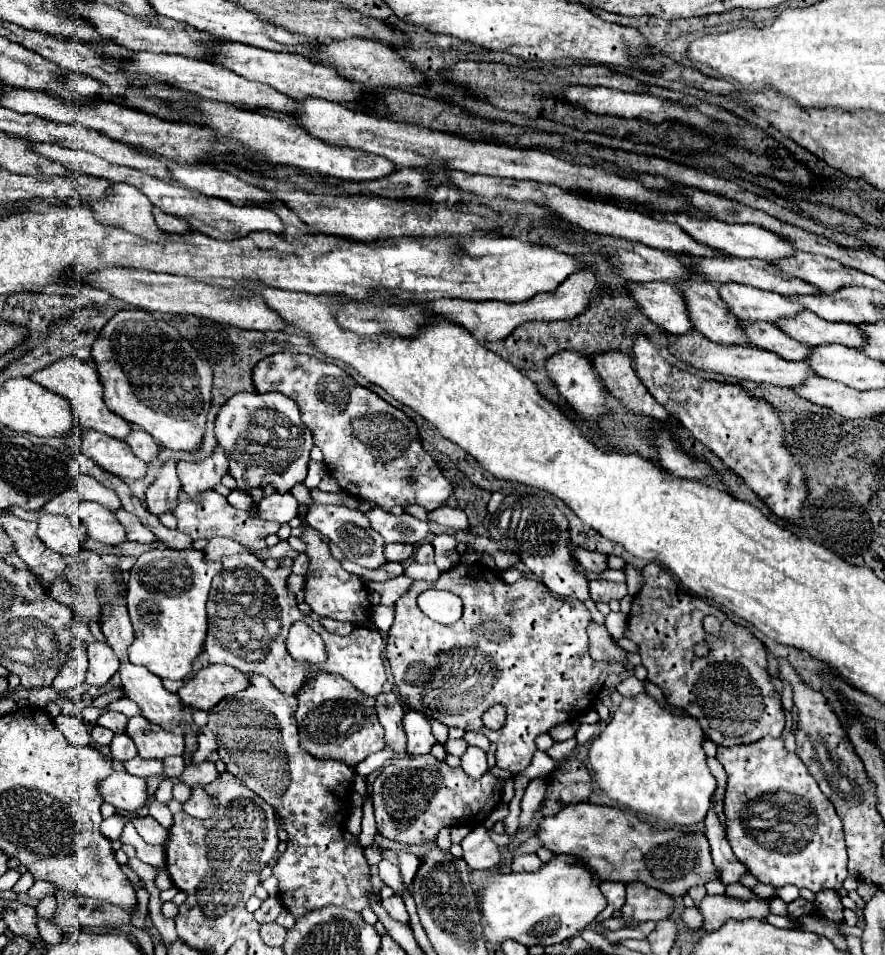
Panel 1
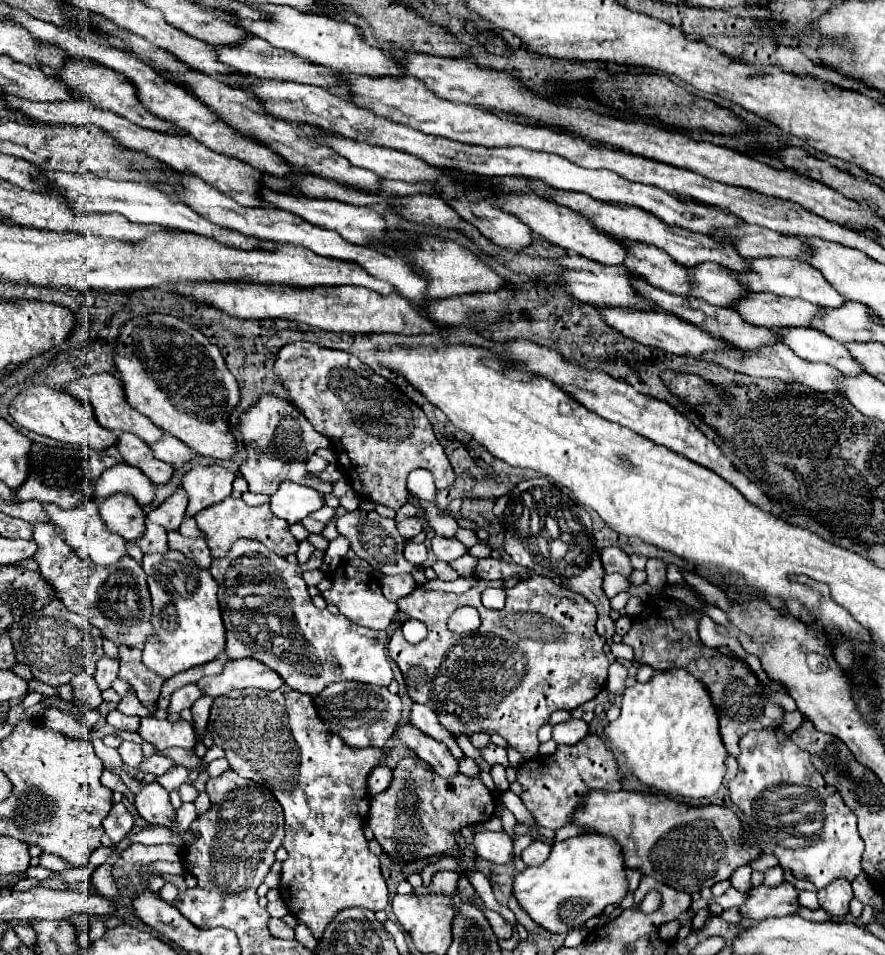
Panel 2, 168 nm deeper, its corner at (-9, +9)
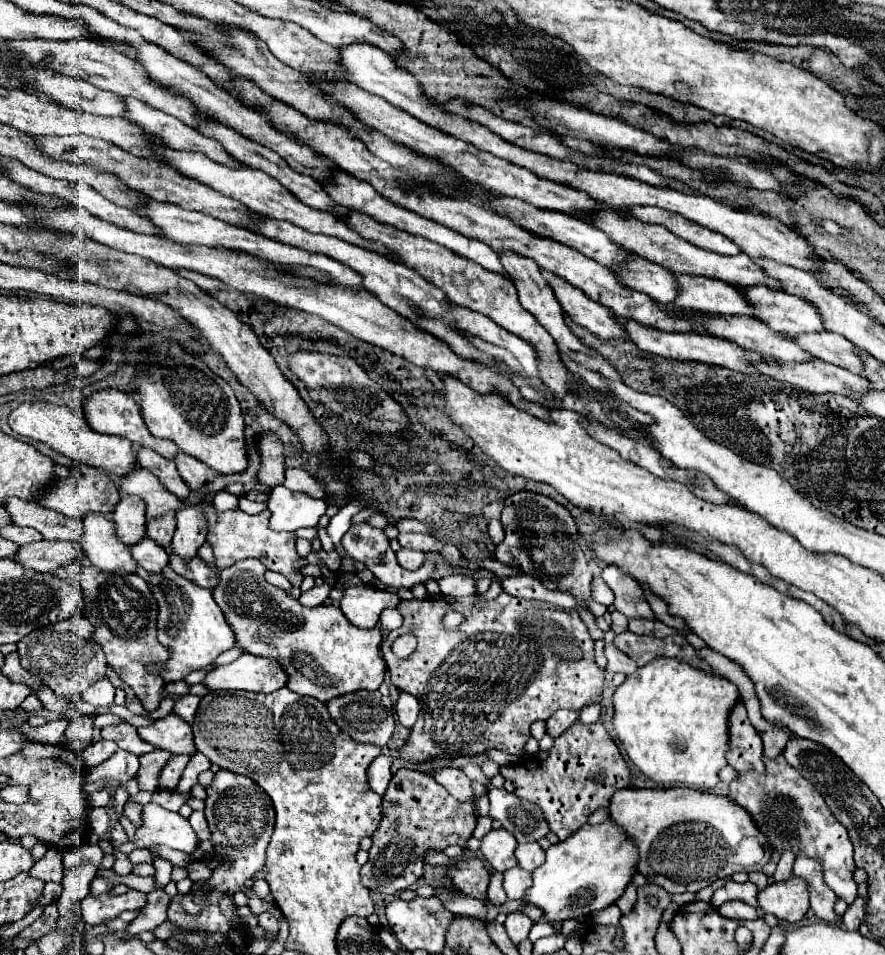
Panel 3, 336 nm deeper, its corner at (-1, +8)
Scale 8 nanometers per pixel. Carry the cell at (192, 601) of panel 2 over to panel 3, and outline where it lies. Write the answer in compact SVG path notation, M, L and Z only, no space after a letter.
M167 567L161 575L151 575L151 591L159 603L157 639L169 649L171 659L167 663L151 665L149 671L161 675L165 683L179 681L191 671L203 669L205 665L213 663L223 651L229 651L235 645L233 629L229 629L229 623L225 621L225 615L213 601L209 589L203 589L183 579L171 567Z

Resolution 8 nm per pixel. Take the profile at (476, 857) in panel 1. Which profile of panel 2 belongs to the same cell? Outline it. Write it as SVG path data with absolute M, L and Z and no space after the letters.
M477 832L473 840L477 856L495 862L495 864L507 864L513 860L513 840L507 832Z

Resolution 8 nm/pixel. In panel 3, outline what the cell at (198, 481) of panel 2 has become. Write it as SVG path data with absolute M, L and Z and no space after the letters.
M191 505L177 513L177 531L173 535L171 553L181 559L193 559L197 549L205 543L207 527L203 517L203 505Z

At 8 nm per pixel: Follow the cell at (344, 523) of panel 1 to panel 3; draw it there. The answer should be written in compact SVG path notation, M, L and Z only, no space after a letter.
M367 523L353 525L353 527L343 535L341 547L345 549L347 555L351 555L351 557L355 557L357 561L361 561L381 583L385 583L385 585L389 585L389 587L413 589L417 583L425 583L425 581L429 579L433 567L435 567L431 561L427 561L427 563L425 563L421 569L417 569L417 571L405 571L405 569L397 563L395 553L393 553L393 549L389 547L389 539L385 537L385 533L383 533L381 529L375 529L375 527L367 525Z

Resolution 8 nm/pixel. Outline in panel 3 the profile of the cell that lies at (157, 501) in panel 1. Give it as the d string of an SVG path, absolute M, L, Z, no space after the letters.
M171 513L161 519L151 519L147 523L147 537L157 541L157 545L161 545L161 547L171 545L173 533L175 533L175 517Z

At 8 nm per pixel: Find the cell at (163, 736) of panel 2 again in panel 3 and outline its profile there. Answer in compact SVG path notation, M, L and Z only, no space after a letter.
M167 715L163 719L157 719L151 727L139 729L139 737L157 749L165 749L173 755L195 755L197 749L193 745L193 733L191 725L185 723L177 715Z

